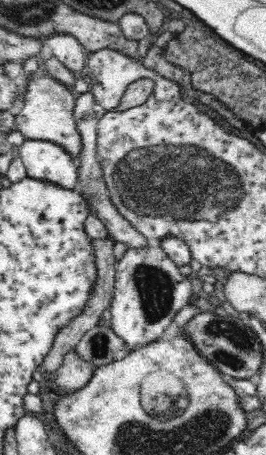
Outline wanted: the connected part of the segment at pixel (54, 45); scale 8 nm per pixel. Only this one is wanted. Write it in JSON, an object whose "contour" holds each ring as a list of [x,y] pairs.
{"contour":[[[57,34],[43,41],[45,51],[55,56],[73,75],[73,89],[82,94],[90,91],[83,80],[86,73],[86,49],[72,35]]]}

